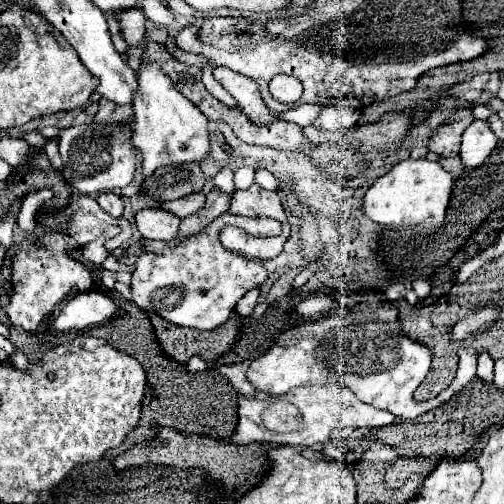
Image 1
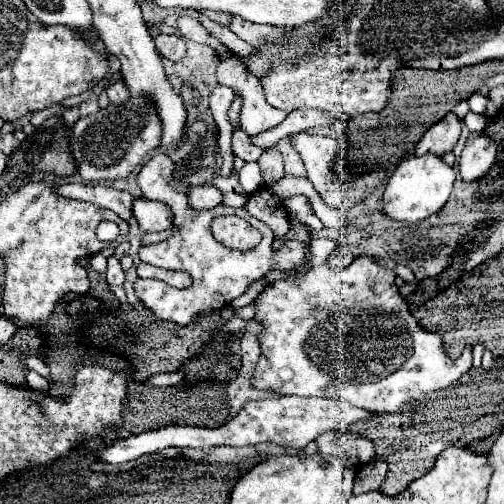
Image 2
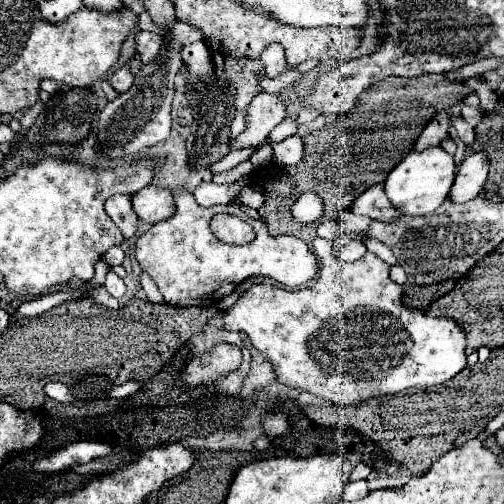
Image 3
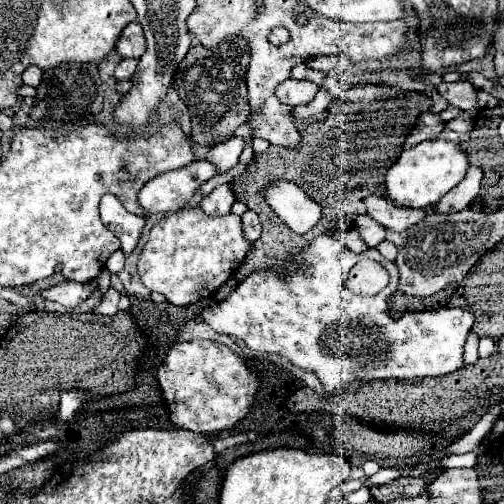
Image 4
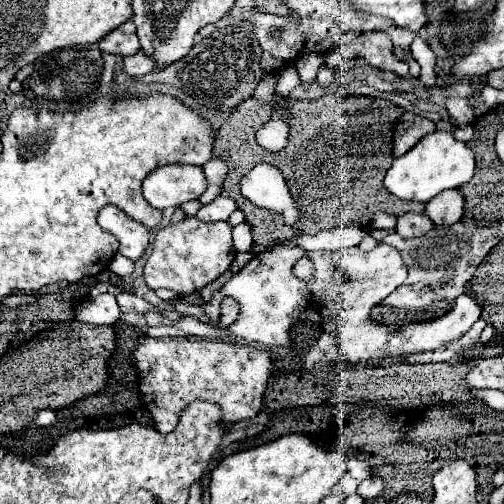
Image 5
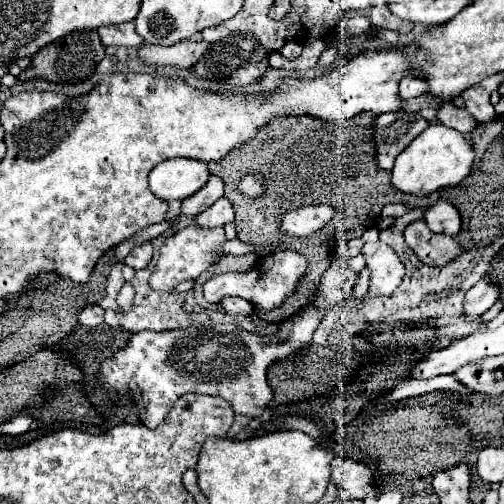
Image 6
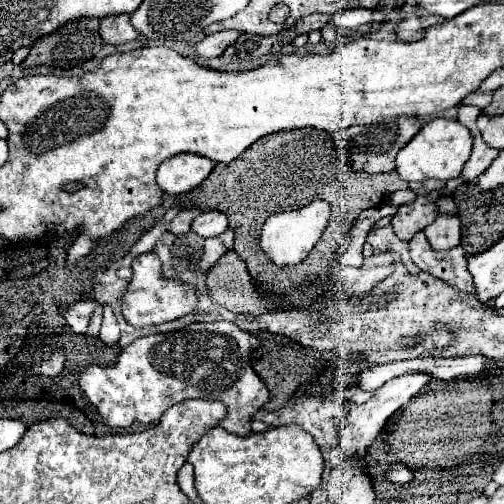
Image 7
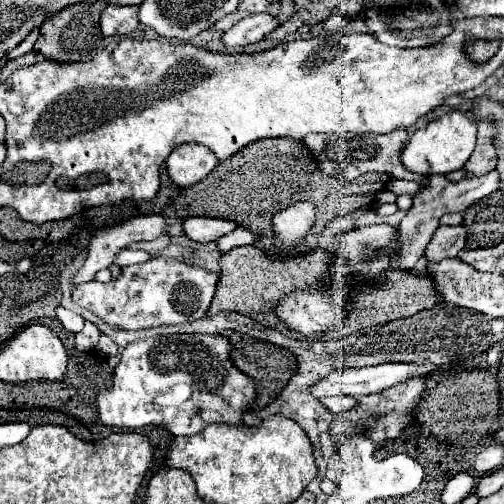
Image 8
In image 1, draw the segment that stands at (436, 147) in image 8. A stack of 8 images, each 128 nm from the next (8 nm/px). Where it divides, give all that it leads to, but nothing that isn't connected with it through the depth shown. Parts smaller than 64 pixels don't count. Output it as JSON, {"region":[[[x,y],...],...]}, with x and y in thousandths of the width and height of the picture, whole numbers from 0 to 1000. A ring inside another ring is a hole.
{"region":[[[845,313],[798,317],[734,369],[722,389],[722,425],[766,452],[786,452],[794,464],[849,468],[881,440],[893,381],[897,345],[885,341],[873,321],[853,321]]]}

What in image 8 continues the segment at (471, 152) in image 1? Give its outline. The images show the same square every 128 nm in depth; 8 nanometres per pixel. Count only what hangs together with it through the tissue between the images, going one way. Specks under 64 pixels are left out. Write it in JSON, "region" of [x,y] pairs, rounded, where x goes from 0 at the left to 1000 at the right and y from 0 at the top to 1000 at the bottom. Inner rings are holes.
{"region":[[[869,448],[857,476],[845,488],[845,512],[849,516],[881,516],[881,512],[905,512],[925,484],[925,452],[921,448]]]}

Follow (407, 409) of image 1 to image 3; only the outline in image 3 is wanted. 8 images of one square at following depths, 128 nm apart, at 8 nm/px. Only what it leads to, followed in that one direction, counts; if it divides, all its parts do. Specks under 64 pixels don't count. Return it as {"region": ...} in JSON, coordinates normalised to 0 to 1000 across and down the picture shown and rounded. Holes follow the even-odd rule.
{"region":[[[627,472],[627,476],[619,480],[619,492],[623,492],[627,512],[635,516],[635,548],[631,548],[615,567],[607,567],[607,571],[599,571],[599,575],[579,575],[579,579],[571,579],[567,571],[548,571],[548,567],[536,567],[536,563],[504,563],[504,567],[496,567],[496,571],[468,595],[468,603],[464,603],[460,611],[448,611],[448,615],[444,615],[444,631],[440,631],[440,635],[444,635],[444,643],[440,643],[444,655],[460,655],[460,659],[476,659],[476,655],[480,655],[480,659],[496,671],[500,687],[504,687],[508,694],[516,694],[524,706],[536,710],[536,718],[544,722],[544,734],[548,734],[548,742],[552,742],[552,754],[556,754],[560,762],[571,762],[571,766],[583,766],[583,770],[599,770],[599,774],[619,778],[619,782],[627,782],[627,786],[635,786],[635,790],[643,790],[643,794],[655,794],[655,798],[663,798],[663,802],[714,802],[714,798],[722,798],[726,790],[746,786],[746,782],[790,782],[790,778],[802,778],[802,774],[821,770],[821,766],[833,766],[833,770],[841,770],[841,766],[869,766],[869,762],[877,762],[877,758],[901,750],[913,734],[921,734],[921,726],[925,726],[925,663],[921,663],[921,655],[917,655],[917,651],[909,647],[909,639],[897,635],[897,631],[885,631],[885,627],[857,631],[857,627],[849,627],[849,623],[841,623],[841,619],[833,619],[833,615],[802,611],[798,599],[794,599],[798,575],[794,575],[790,563],[782,563],[782,560],[774,556],[774,548],[770,548],[774,528],[770,528],[762,516],[754,516],[754,512],[750,512],[746,504],[738,504],[738,500],[726,500],[726,504],[722,504],[714,516],[706,516],[706,520],[675,516],[675,512],[663,504],[663,496],[659,496],[659,480],[655,480],[655,476],[643,476],[643,472]],[[611,698],[643,698],[643,702],[627,710],[627,726],[623,726],[623,722],[611,726]]]}

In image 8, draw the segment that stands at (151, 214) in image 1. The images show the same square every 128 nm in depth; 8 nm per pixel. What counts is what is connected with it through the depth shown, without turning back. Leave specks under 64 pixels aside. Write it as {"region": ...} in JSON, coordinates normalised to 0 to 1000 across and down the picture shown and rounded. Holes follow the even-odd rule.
{"region":[[[365,282],[337,302],[329,321],[333,321],[333,345],[341,361],[369,373],[397,361],[405,349],[413,349],[433,325],[433,313],[417,294],[401,286]]]}

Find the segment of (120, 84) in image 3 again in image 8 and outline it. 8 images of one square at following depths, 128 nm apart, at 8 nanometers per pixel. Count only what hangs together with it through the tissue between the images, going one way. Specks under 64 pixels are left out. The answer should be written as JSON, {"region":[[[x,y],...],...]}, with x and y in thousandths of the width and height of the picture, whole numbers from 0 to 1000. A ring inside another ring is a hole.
{"region":[[[536,24],[500,28],[476,40],[468,52],[460,52],[460,60],[444,63],[440,79],[448,91],[484,91],[484,87],[500,87],[528,75],[552,52],[556,52],[556,40],[540,32]]]}

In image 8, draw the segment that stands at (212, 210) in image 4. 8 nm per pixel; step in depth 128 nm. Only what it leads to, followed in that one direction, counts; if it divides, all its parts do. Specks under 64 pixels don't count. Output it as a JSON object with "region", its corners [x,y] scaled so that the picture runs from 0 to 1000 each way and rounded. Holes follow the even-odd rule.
{"region":[[[369,433],[361,440],[361,452],[377,476],[393,484],[413,484],[468,456],[472,444],[456,437],[433,437],[433,433]]]}

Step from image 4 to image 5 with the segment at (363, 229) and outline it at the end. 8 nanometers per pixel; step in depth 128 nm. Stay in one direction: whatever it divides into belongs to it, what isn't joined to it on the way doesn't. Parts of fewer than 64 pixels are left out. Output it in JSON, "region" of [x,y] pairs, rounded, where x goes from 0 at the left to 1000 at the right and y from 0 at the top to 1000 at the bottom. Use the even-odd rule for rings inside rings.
{"region":[[[750,421],[742,429],[742,440],[738,440],[746,452],[754,456],[766,456],[766,452],[782,452],[786,448],[786,429],[782,425],[766,425],[766,421]]]}

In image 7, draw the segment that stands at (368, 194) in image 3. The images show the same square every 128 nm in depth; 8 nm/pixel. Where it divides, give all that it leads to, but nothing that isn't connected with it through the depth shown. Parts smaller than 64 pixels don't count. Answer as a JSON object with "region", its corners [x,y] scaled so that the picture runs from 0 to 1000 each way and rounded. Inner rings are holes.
{"region":[[[841,464],[825,468],[825,476],[817,476],[817,484],[810,484],[810,488],[813,488],[817,516],[833,536],[885,560],[889,567],[897,567],[909,579],[944,587],[944,567],[925,532],[925,508],[913,488],[897,492],[889,500],[865,500],[853,492]]]}

